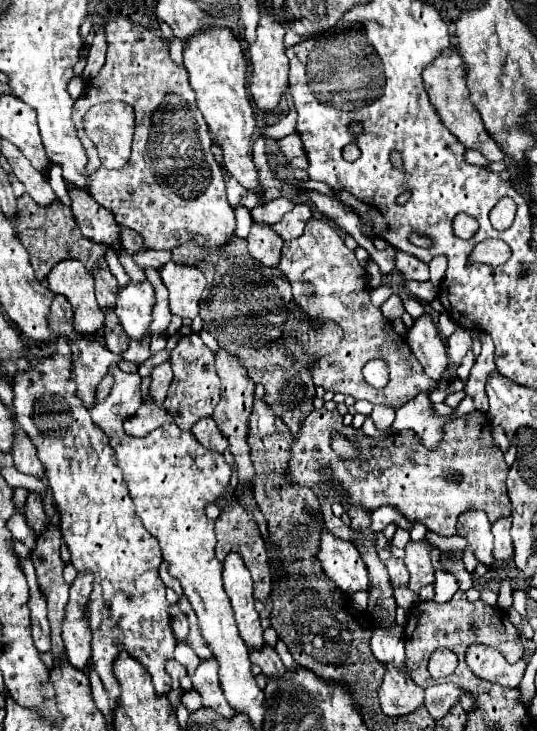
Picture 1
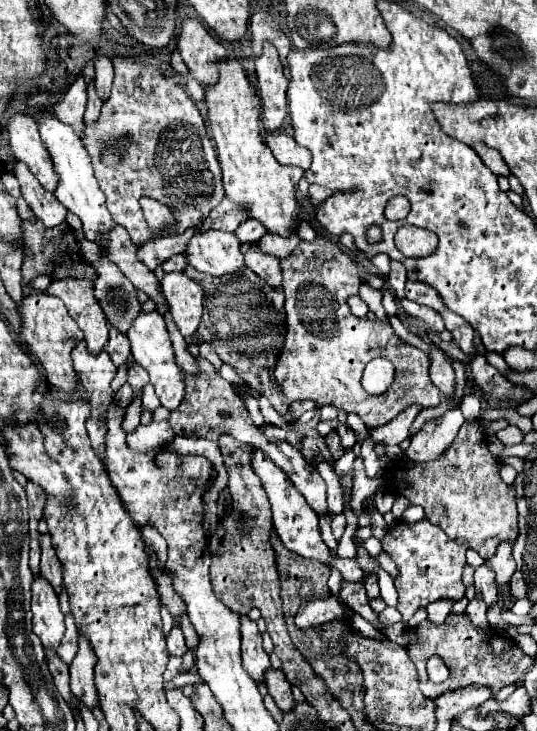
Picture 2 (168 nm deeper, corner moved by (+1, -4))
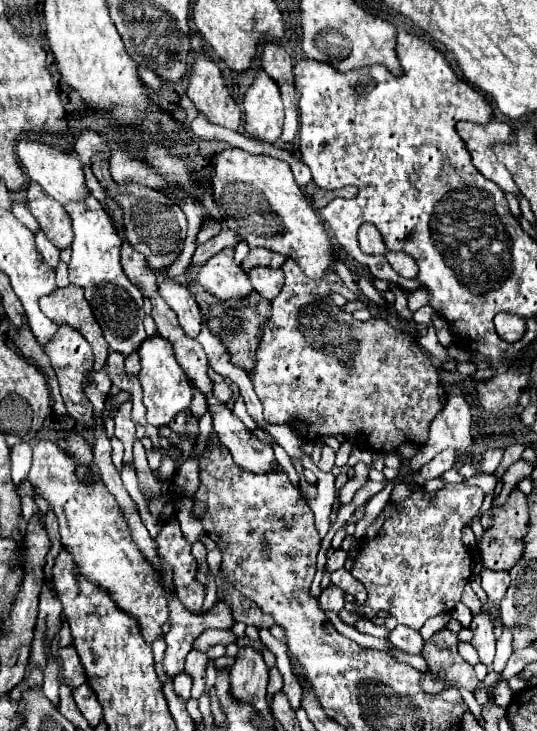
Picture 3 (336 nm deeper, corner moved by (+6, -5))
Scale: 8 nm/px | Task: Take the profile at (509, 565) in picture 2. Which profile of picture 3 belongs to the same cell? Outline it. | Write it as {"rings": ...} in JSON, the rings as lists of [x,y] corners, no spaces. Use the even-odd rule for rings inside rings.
{"rings":[[[482,569],[482,589],[486,591],[488,599],[492,605],[498,605],[498,601],[504,597],[508,585],[510,585],[510,575],[508,571],[488,571]]]}

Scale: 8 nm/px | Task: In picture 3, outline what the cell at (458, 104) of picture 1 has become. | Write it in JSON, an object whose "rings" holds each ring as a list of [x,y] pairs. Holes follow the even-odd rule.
{"rings":[[[490,119],[484,125],[480,125],[480,123],[474,125],[470,121],[460,121],[460,123],[456,123],[456,133],[466,143],[476,169],[486,179],[500,185],[502,191],[510,191],[512,195],[516,195],[518,187],[512,181],[510,171],[502,163],[498,163],[498,159],[492,151],[494,143],[508,143],[508,139],[512,141],[510,125],[502,123],[502,121],[496,121],[496,119]]]}

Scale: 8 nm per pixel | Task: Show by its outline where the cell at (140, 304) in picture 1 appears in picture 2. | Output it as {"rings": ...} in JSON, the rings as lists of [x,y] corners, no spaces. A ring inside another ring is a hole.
{"rings":[[[141,312],[137,322],[133,322],[133,330],[129,330],[127,334],[129,342],[131,342],[131,350],[133,350],[133,360],[147,370],[151,384],[161,400],[161,406],[165,406],[167,410],[175,410],[183,398],[185,398],[185,372],[175,364],[175,354],[173,354],[173,346],[169,340],[169,332],[165,328],[165,320],[161,314],[157,312]]]}

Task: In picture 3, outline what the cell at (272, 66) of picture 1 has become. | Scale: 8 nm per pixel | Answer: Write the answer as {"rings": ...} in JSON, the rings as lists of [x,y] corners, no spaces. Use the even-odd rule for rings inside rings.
{"rings":[[[262,69],[244,95],[244,113],[248,135],[256,135],[266,143],[278,141],[284,121],[282,97],[278,83]]]}

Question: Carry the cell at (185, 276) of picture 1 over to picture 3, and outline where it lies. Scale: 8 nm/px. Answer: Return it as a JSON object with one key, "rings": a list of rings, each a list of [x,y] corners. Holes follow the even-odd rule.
{"rings":[[[164,279],[160,285],[160,295],[162,299],[170,305],[170,309],[178,315],[180,327],[188,337],[196,337],[202,327],[202,315],[198,309],[196,299],[188,291],[186,285],[182,285],[176,279]]]}

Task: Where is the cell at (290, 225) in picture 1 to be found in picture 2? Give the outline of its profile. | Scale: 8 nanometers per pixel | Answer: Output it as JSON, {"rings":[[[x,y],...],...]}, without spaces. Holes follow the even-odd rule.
{"rings":[[[265,234],[265,236],[259,240],[259,248],[261,248],[263,254],[275,256],[275,258],[287,258],[299,242],[301,242],[301,240],[299,240],[297,234],[295,234],[293,238],[277,238],[275,234]]]}

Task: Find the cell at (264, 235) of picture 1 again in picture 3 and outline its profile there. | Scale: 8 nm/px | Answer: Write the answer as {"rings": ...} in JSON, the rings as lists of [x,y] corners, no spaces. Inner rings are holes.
{"rings":[[[252,267],[252,271],[248,271],[248,279],[254,285],[254,289],[266,297],[266,299],[274,299],[284,283],[284,275],[282,269],[274,269],[274,267]]]}

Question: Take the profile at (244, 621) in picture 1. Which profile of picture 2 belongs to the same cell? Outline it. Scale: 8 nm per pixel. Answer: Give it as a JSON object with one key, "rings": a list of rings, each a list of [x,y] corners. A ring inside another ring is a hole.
{"rings":[[[241,616],[241,656],[243,656],[243,668],[247,674],[257,682],[265,682],[265,672],[271,668],[269,654],[261,646],[261,634],[257,630],[257,624],[249,620],[247,616]]]}

